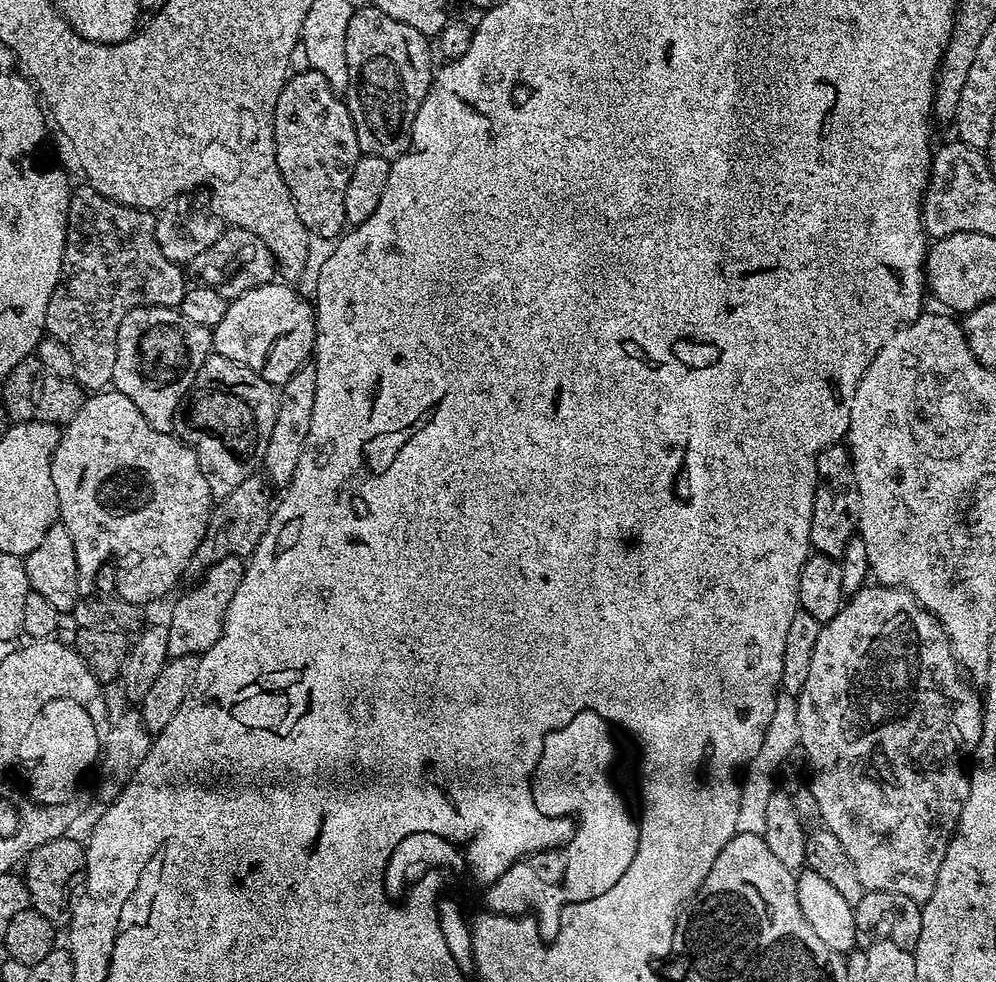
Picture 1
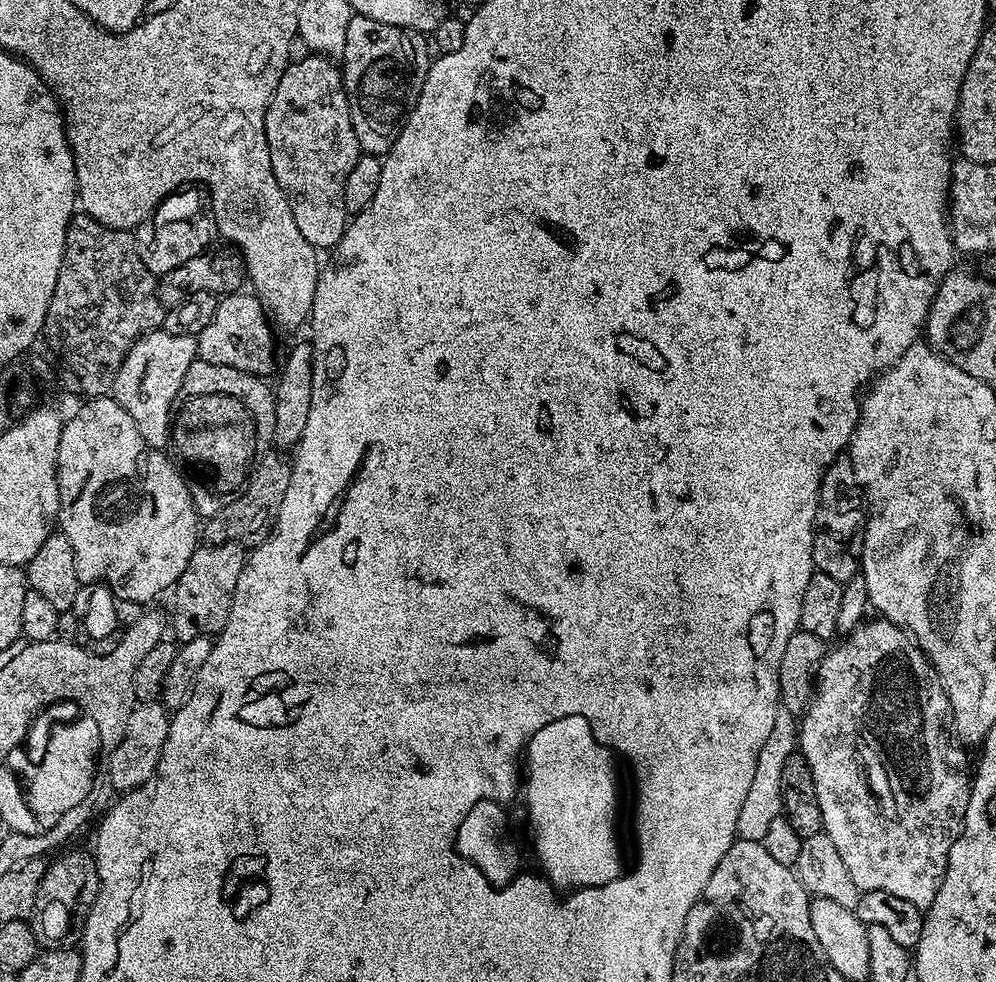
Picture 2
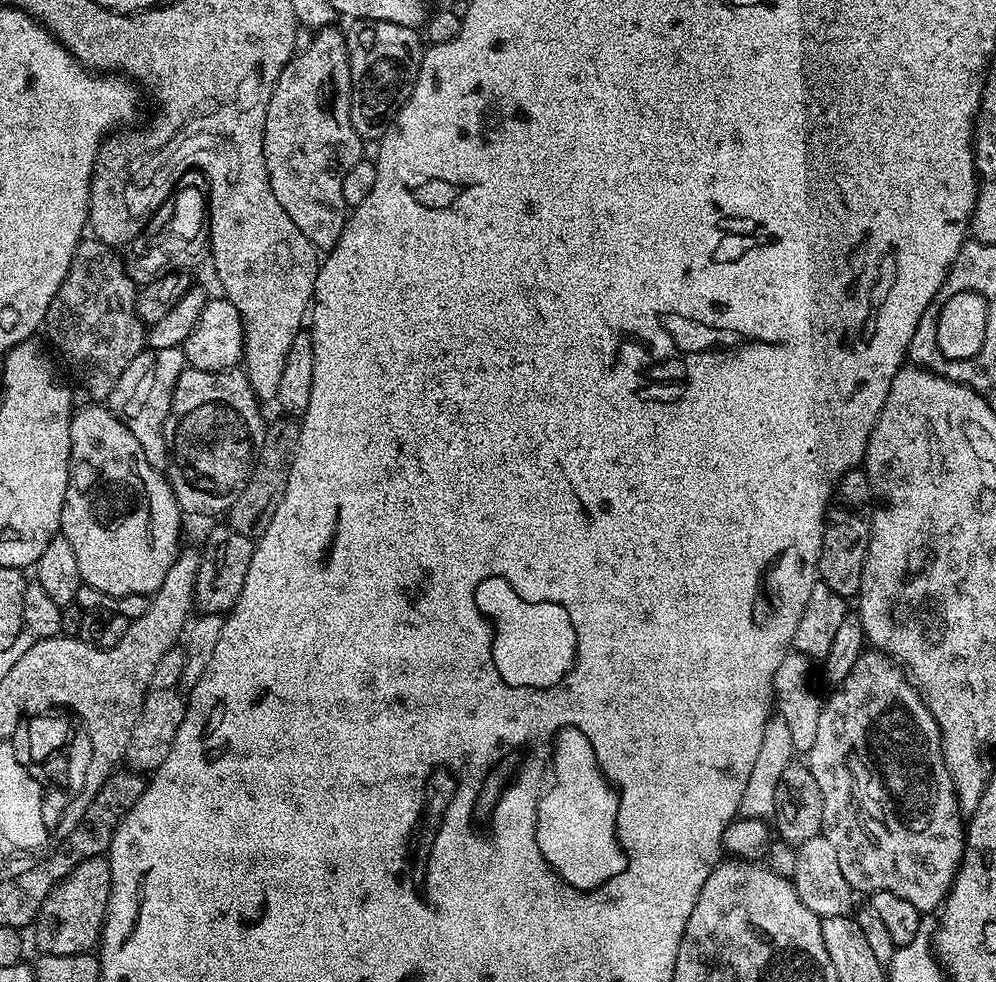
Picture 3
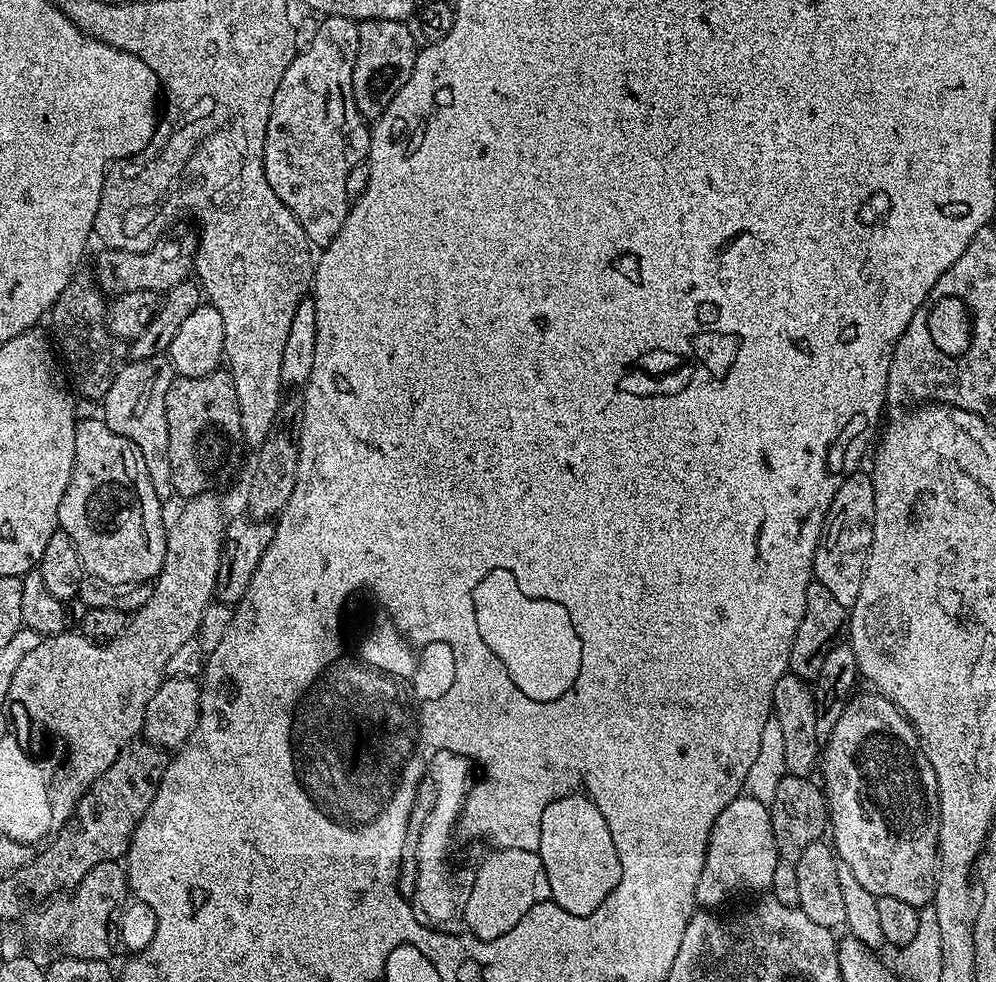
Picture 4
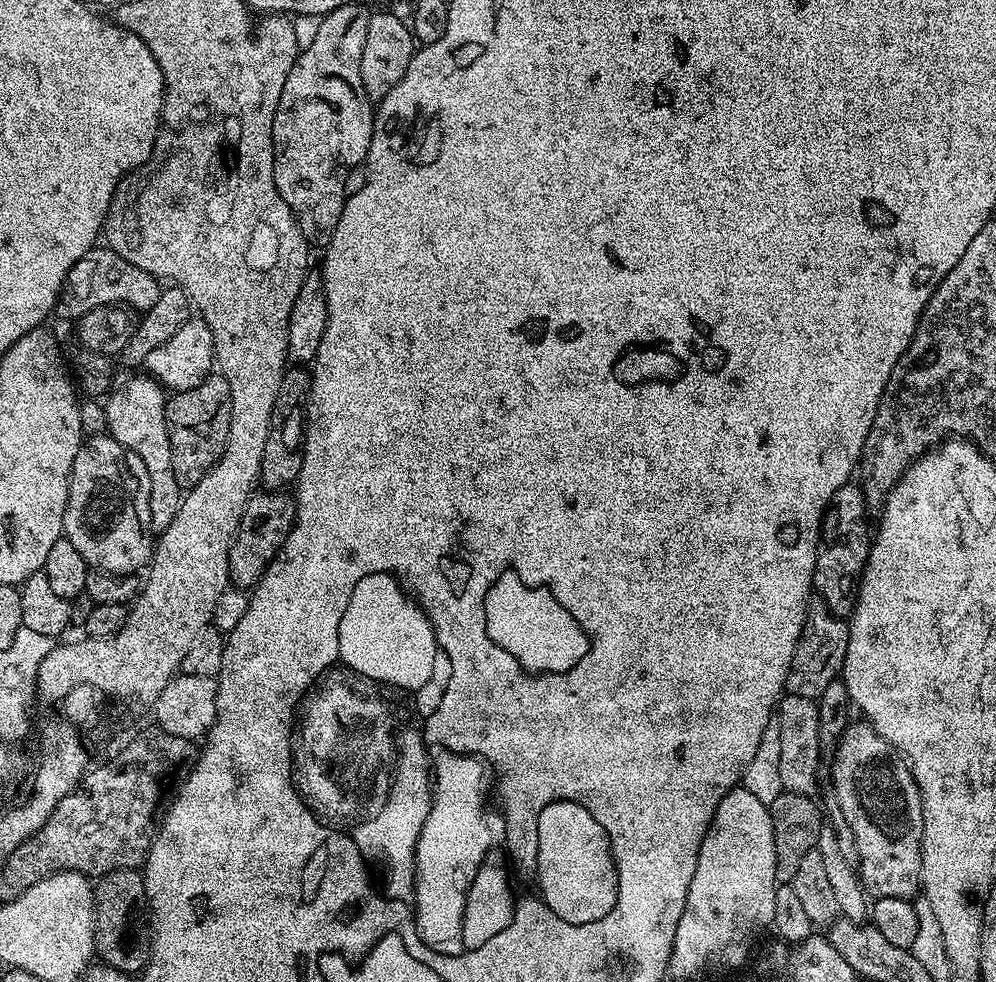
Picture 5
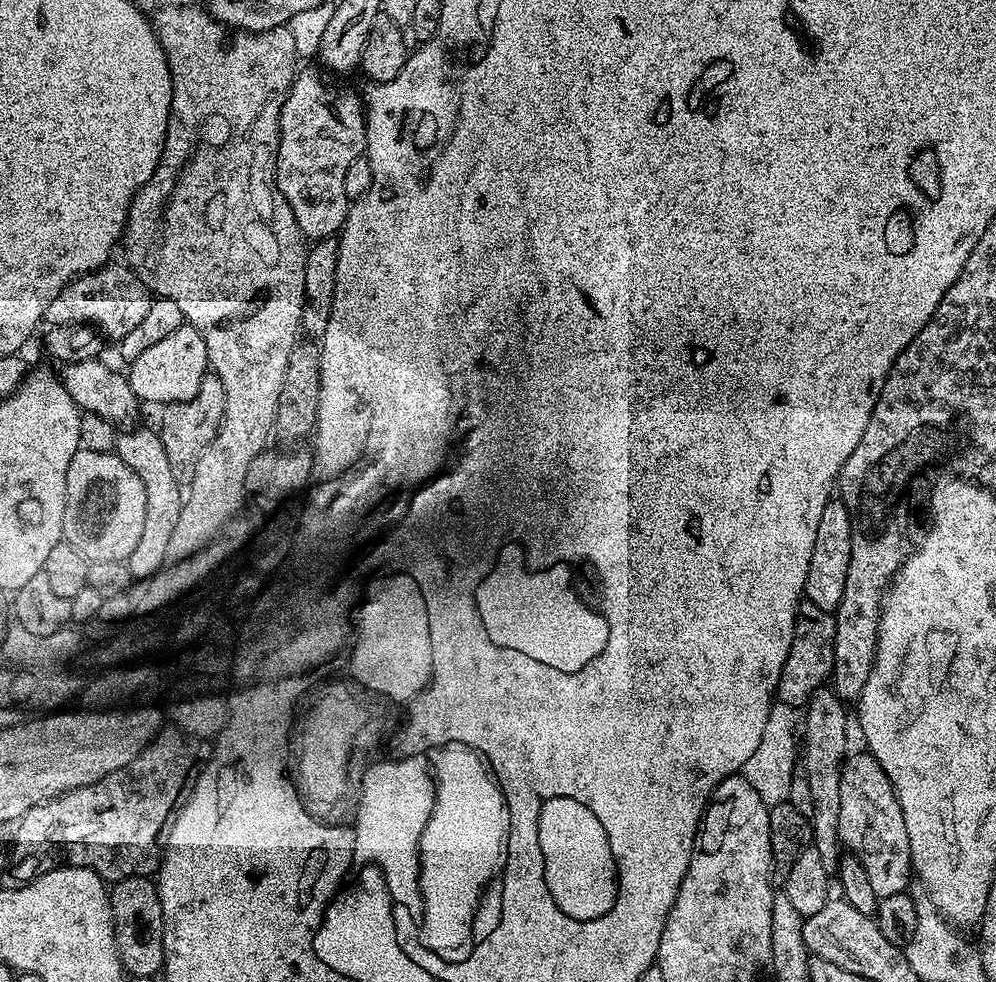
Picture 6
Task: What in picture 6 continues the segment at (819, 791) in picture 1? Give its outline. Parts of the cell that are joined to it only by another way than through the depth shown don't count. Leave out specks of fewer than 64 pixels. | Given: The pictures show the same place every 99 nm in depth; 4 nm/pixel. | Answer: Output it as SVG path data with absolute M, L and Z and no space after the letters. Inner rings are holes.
M853 755L851 758L845 759L840 769L842 806L838 806L839 843L851 855L856 856L858 862L862 862L862 867L866 869L866 878L870 878L870 887L874 889L874 894L879 898L905 891L909 881L913 879L910 837L906 835L906 818L902 818L902 806L894 794L894 786L890 782L890 778L886 778L882 766L878 766L878 762L873 756L863 755L856 757Z

